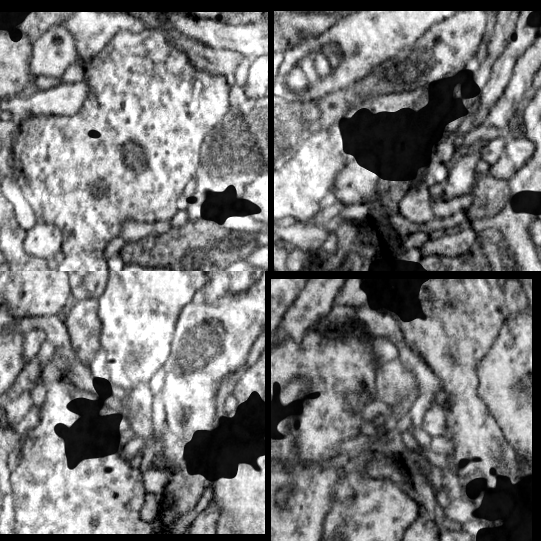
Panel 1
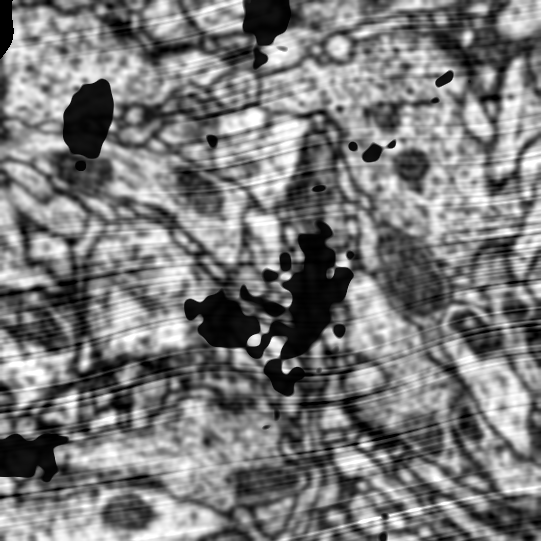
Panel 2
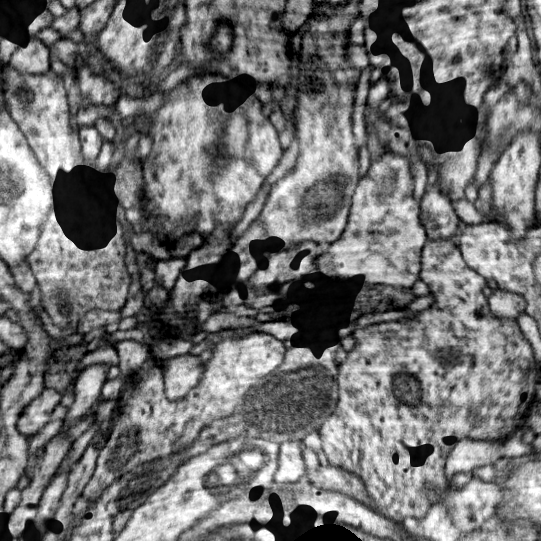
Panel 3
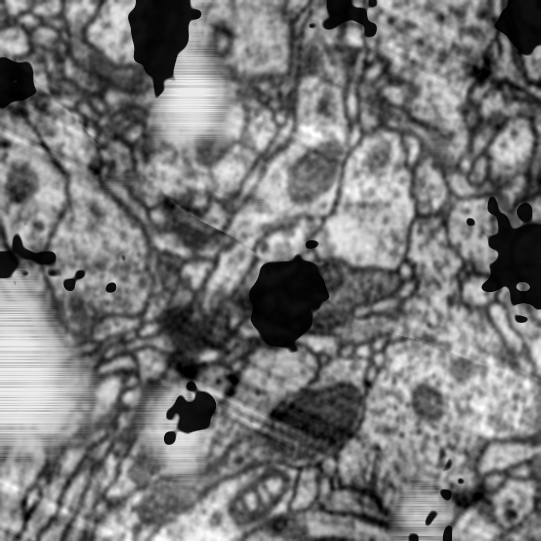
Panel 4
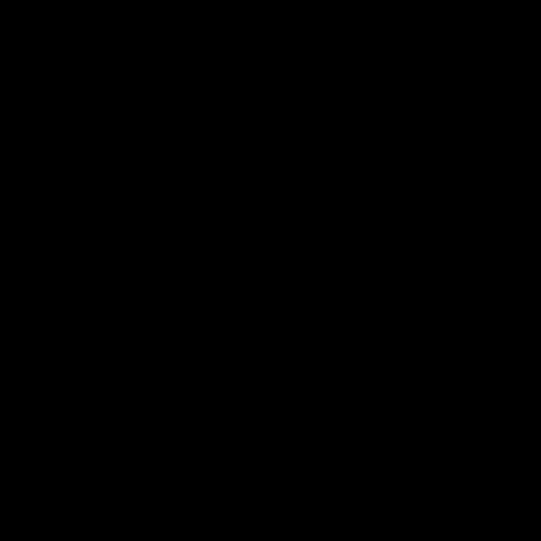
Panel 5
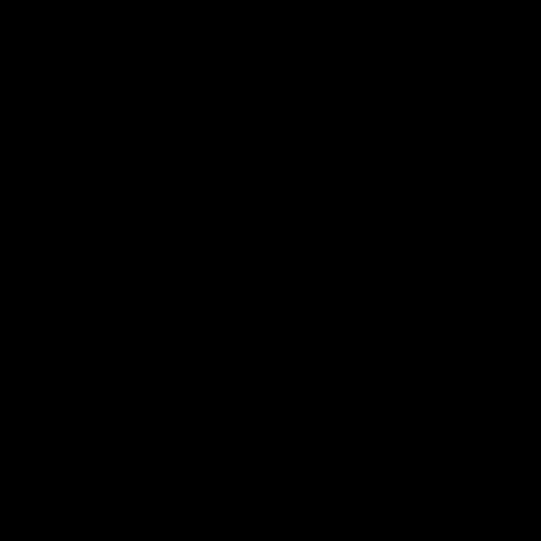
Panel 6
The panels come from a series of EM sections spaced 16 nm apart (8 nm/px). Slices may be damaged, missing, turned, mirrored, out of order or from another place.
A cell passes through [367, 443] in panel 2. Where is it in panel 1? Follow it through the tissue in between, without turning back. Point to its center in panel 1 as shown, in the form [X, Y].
[434, 172]

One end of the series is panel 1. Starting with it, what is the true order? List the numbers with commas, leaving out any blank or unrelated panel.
1, 4, 3, 2

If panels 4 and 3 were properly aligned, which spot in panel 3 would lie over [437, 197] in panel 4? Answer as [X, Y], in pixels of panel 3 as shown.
[446, 223]

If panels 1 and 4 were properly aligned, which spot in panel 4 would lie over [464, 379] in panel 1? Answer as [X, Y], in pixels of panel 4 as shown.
[81, 190]

